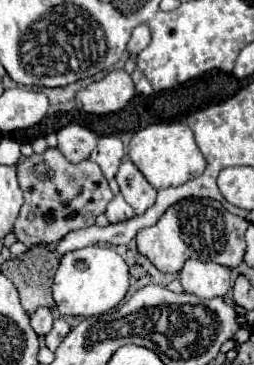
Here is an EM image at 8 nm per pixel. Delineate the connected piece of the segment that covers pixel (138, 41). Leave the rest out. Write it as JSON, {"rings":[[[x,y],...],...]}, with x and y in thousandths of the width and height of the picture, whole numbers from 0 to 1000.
{"rings":[[[551,68],[520,85],[520,101],[512,101],[512,118],[504,118],[504,145],[520,151],[543,151],[591,112],[591,79],[575,68]]]}

